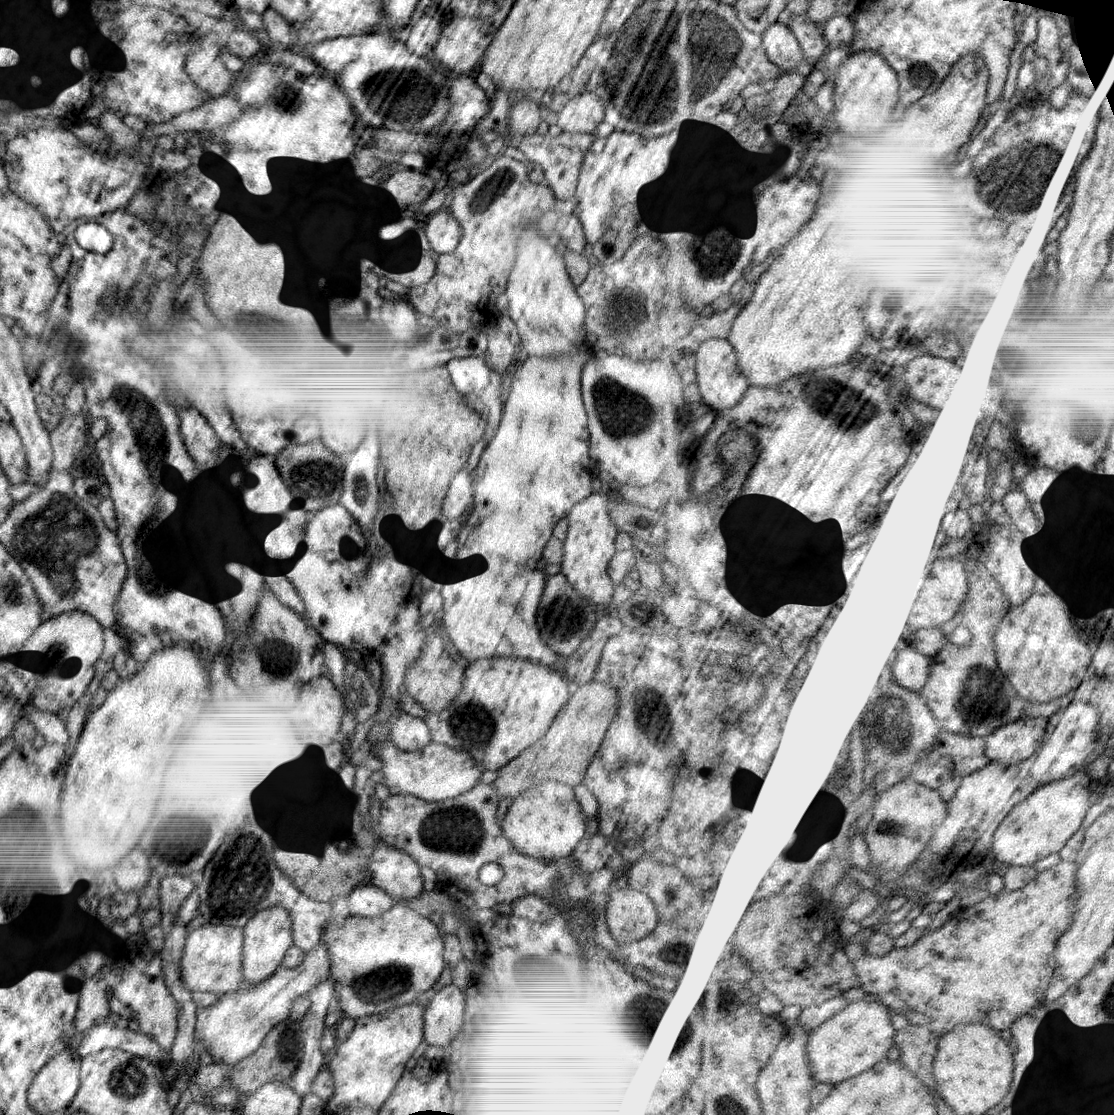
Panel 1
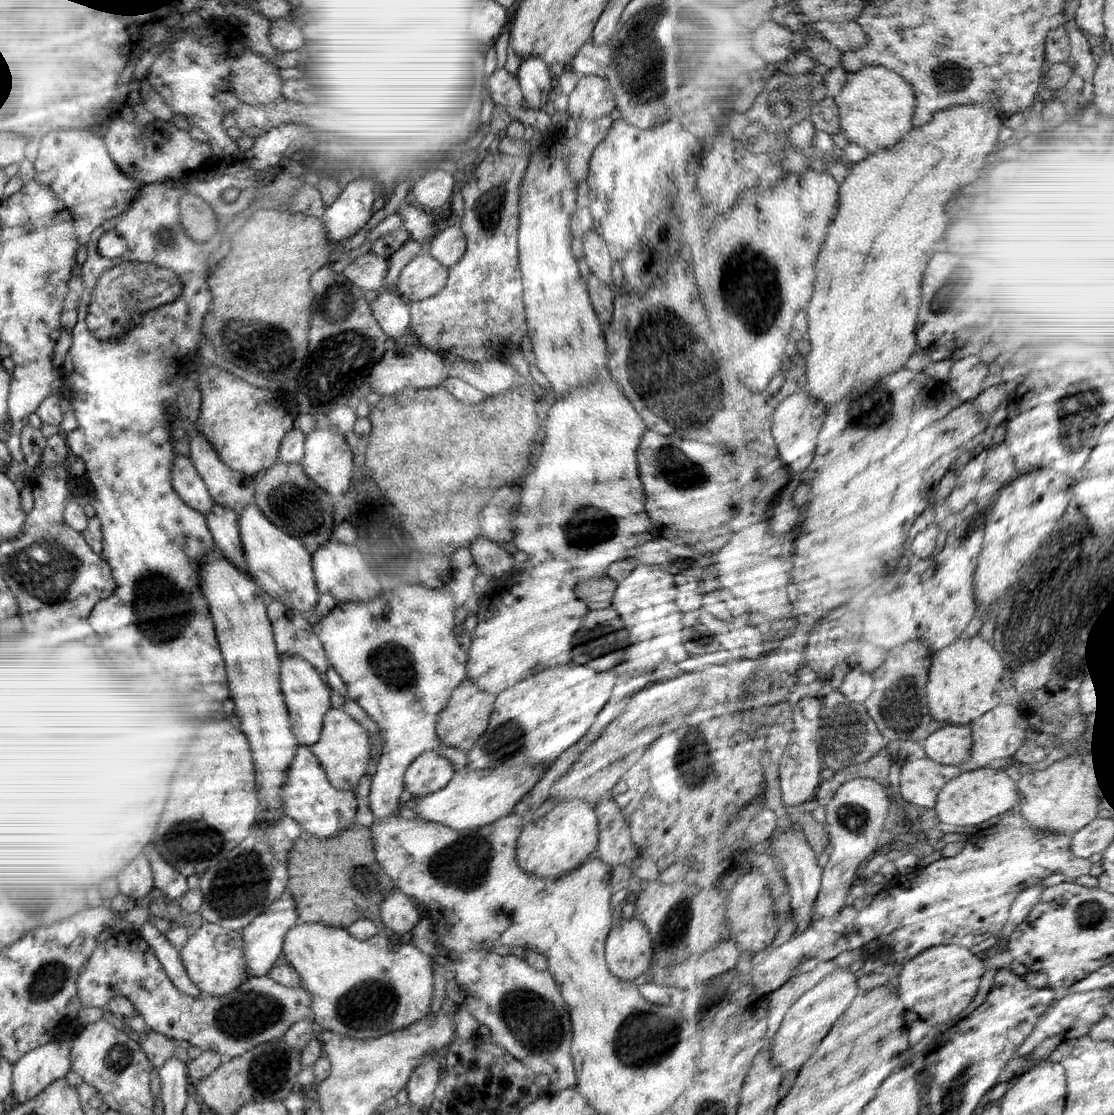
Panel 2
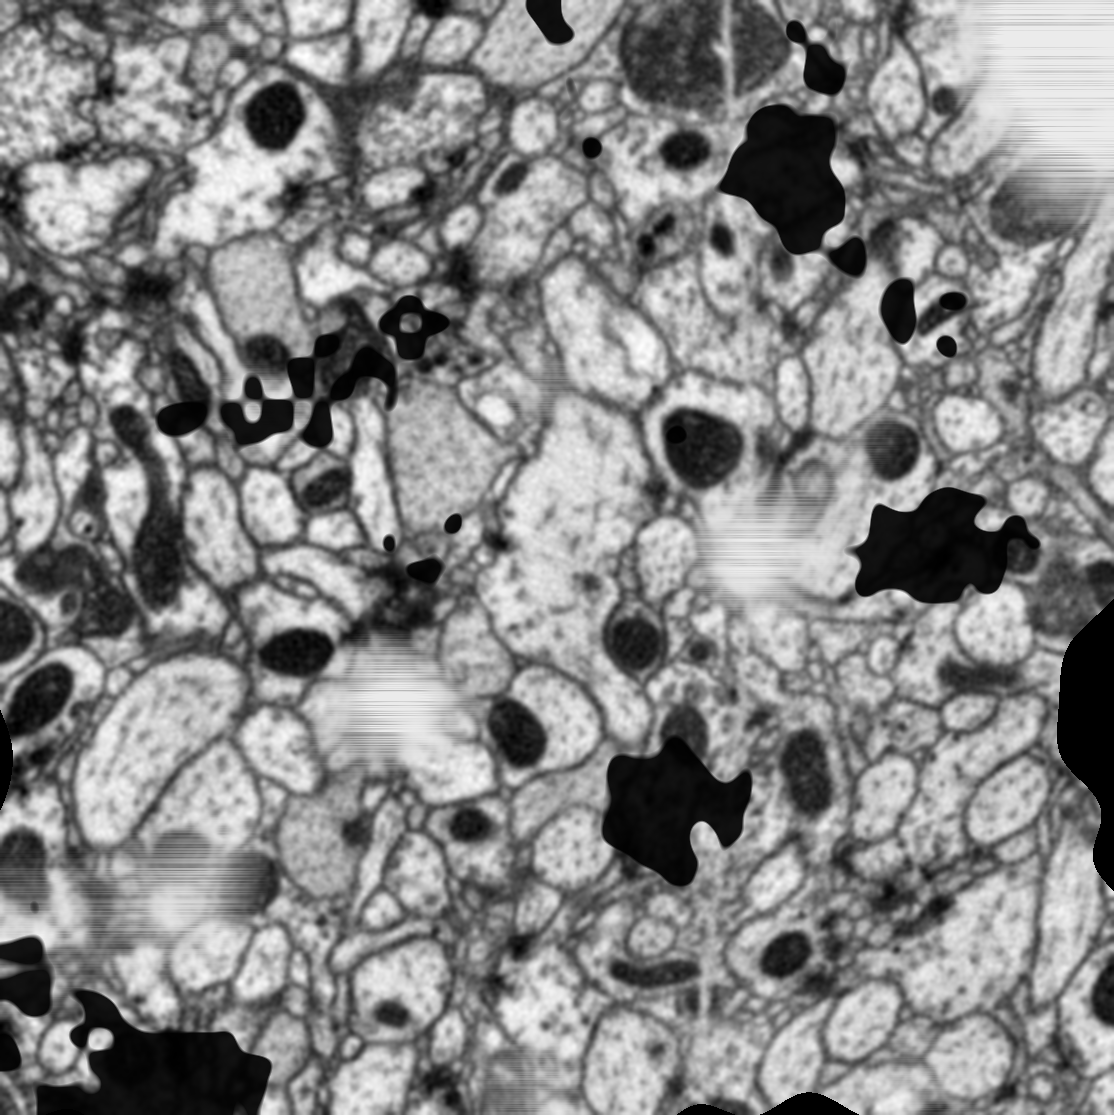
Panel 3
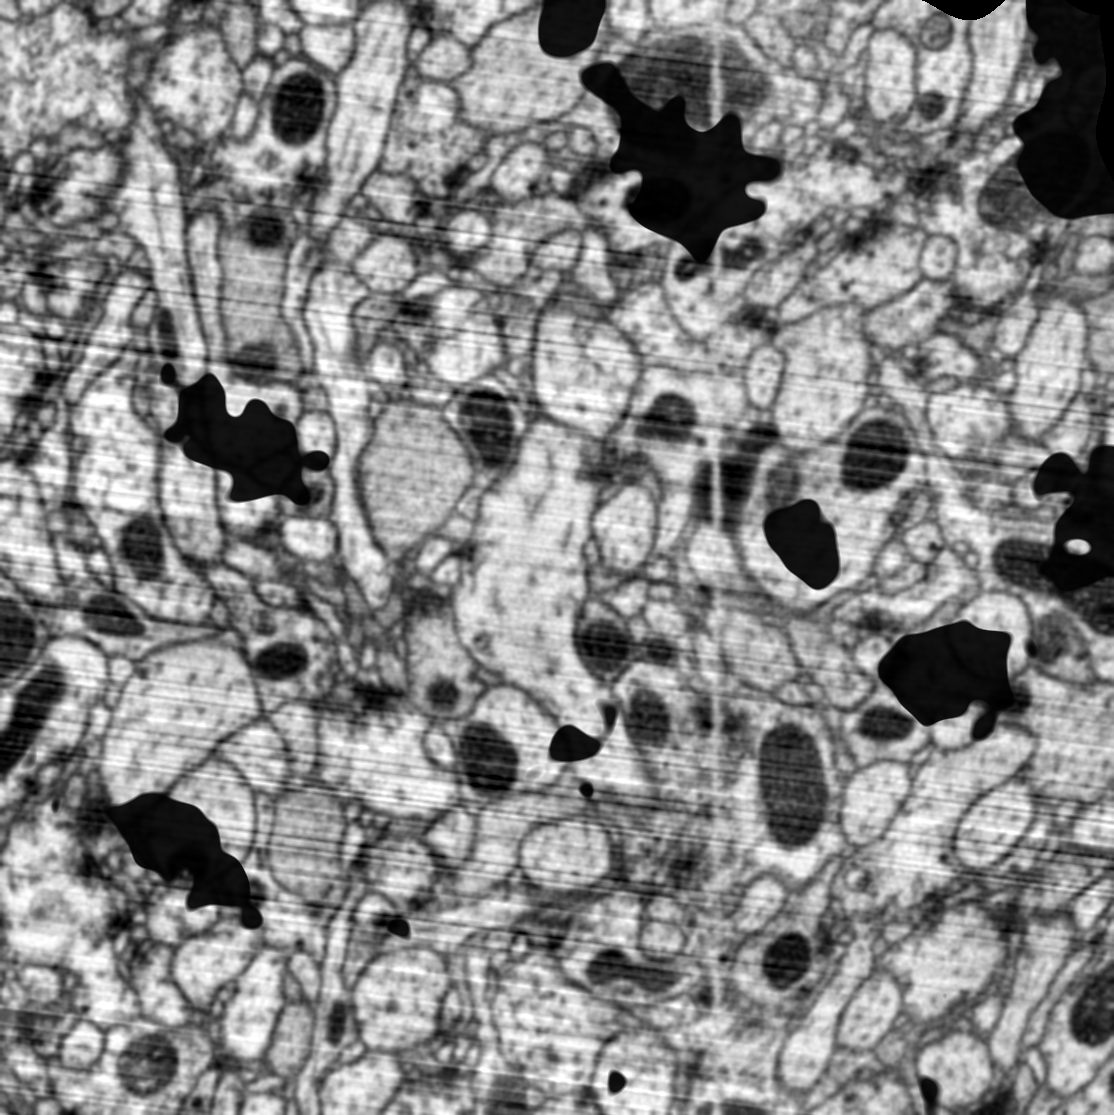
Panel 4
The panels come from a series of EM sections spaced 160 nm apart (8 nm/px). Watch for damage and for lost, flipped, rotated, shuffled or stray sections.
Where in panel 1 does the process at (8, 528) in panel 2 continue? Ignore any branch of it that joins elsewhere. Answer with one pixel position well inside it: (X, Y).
(11, 454)

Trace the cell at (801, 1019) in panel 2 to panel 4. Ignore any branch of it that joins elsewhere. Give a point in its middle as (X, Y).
(867, 1021)

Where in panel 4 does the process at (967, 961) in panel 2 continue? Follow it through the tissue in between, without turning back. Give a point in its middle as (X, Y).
(956, 1070)

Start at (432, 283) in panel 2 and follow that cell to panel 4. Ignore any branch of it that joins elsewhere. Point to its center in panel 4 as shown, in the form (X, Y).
(386, 266)

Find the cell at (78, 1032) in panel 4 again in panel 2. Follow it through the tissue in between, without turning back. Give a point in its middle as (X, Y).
(50, 1062)

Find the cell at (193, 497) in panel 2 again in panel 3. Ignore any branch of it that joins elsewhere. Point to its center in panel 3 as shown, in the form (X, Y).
(198, 446)

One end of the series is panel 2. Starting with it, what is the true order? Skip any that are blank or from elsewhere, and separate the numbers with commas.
2, 1, 3, 4

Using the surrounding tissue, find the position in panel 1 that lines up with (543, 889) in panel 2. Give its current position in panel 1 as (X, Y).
(536, 854)

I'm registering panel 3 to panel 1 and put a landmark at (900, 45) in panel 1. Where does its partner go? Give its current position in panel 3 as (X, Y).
(933, 62)

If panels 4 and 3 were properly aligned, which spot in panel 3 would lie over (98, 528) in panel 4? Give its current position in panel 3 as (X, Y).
(111, 533)

